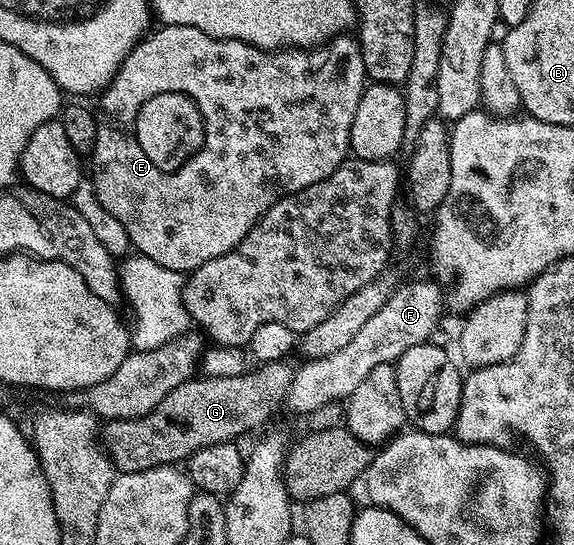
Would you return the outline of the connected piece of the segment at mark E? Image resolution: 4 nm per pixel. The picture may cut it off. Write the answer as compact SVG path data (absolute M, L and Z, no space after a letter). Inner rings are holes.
M166 24L157 29L157 32L149 31L132 49L116 71L115 78L99 97L96 121L98 142L90 157L90 179L98 194L98 202L102 202L102 206L106 206L106 210L110 210L110 214L122 222L132 248L139 255L158 262L158 266L166 266L166 270L190 274L198 266L234 250L238 242L246 238L252 229L248 225L248 190L256 190L260 186L260 192L264 190L264 194L268 190L274 194L274 188L293 188L297 192L306 186L314 186L314 182L322 182L322 178L330 178L330 174L334 174L334 170L338 170L338 166L349 159L350 126L354 126L354 113L358 111L358 102L366 87L364 56L360 53L359 39L352 34L336 36L326 46L269 50L237 40L220 40L194 26ZM262 106L268 106L268 124L258 122L256 118L258 112L262 112Z

